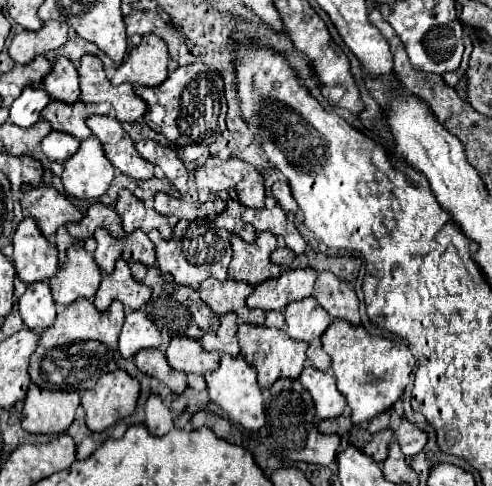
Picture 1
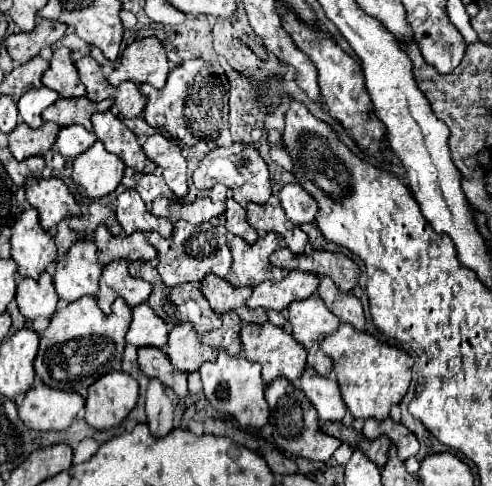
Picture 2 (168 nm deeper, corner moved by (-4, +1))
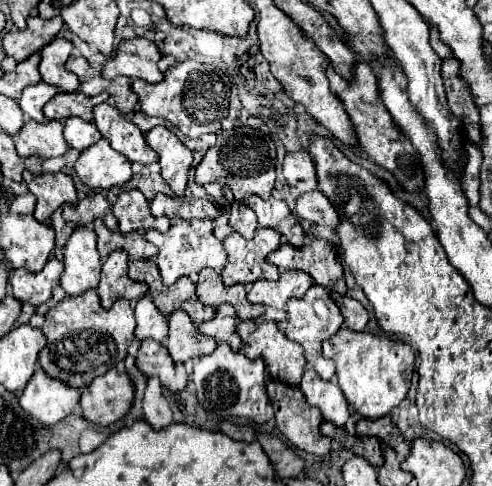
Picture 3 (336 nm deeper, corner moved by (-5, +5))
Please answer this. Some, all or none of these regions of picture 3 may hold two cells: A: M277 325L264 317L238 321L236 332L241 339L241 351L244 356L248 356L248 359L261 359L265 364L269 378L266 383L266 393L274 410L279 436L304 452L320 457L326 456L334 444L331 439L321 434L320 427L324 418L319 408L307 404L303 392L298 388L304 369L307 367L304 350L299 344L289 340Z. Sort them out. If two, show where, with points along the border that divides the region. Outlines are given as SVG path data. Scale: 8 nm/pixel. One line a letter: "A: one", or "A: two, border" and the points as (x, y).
A: two, border (269, 379), (277, 379), (297, 387)

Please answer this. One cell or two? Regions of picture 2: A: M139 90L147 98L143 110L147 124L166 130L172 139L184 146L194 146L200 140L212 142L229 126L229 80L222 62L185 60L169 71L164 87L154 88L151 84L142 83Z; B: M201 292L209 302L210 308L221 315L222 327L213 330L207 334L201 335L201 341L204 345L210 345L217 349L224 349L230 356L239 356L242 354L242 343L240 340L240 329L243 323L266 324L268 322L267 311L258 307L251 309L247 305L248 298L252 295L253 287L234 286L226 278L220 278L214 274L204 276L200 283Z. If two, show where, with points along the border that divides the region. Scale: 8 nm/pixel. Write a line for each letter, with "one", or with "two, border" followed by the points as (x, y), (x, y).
A: one
B: two, border (221, 315), (226, 311), (232, 310), (243, 322)

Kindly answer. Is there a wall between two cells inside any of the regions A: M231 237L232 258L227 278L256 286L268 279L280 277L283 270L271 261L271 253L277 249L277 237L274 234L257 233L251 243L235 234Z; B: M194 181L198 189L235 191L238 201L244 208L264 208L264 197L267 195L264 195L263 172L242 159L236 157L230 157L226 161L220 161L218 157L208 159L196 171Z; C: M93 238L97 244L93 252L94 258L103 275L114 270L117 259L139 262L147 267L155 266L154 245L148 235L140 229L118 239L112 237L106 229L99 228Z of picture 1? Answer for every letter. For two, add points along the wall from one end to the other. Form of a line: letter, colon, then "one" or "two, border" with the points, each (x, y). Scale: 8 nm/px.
A: one
B: one
C: one

